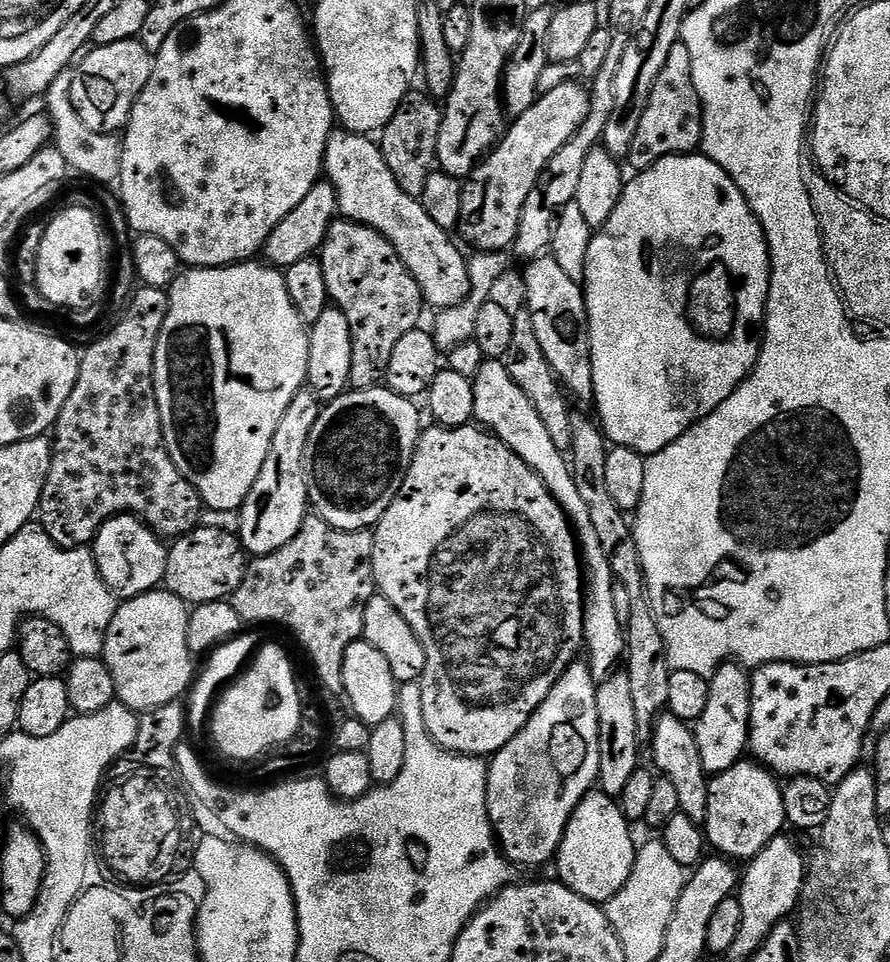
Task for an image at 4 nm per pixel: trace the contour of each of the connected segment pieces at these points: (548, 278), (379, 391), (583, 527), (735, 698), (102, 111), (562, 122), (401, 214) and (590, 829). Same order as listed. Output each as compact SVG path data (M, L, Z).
M545 254L536 260L529 260L523 265L522 277L525 284L526 311L530 314L530 322L534 322L534 334L538 337L538 346L542 346L542 354L546 354L546 362L550 362L552 373L566 389L573 401L591 405L596 391L594 390L594 370L592 369L592 347L588 337L588 307L584 301L583 287L558 266L558 262Z
M377 386L375 388L346 390L341 396L327 401L321 407L318 414L318 422L314 422L314 430L310 430L310 438L306 438L306 450L304 451L304 477L306 478L308 502L314 509L315 515L322 517L330 526L341 528L347 532L357 532L363 528L371 529L382 518L382 514L386 514L390 502L394 502L394 498L402 486L404 475L406 475L408 468L412 464L412 455L416 453L416 443L420 440L420 433L422 431L420 412L412 404L415 403L409 397L400 396L386 386Z
M496 358L485 359L484 365L472 380L474 390L475 419L492 435L497 436L503 444L550 490L550 494L558 502L576 533L576 547L580 554L580 574L584 583L584 646L586 659L592 676L598 682L605 680L610 673L621 667L626 656L624 633L626 625L618 622L618 614L614 607L614 586L616 576L610 570L610 558L606 558L606 550L602 550L602 542L598 542L598 533L594 531L594 521L590 518L590 510L578 491L578 486L572 477L572 469L565 453L554 446L554 441L546 431L542 418L538 418L538 410L518 390L518 382L510 378L508 367Z
M725 662L709 681L710 698L706 701L706 710L694 722L698 751L702 766L709 777L722 774L739 760L745 759L749 751L750 734L750 686L752 677L749 669L739 662Z
M139 39L93 47L79 61L80 69L70 80L82 122L86 122L90 130L119 133L127 125L138 94L142 94L146 82L150 82L153 59L153 53L148 52Z
M563 82L537 96L534 106L507 125L496 147L463 181L458 233L465 245L473 244L473 249L480 252L511 249L518 234L518 218L522 218L522 206L526 206L530 190L534 190L550 158L554 158L554 154L558 154L558 150L562 150L562 146L576 136L578 126L586 122L590 92L580 84L584 85L580 82Z
M333 131L328 139L326 154L324 155L324 172L327 183L334 186L336 191L336 207L339 215L345 220L352 220L355 224L361 224L367 228L378 230L398 250L398 258L410 270L414 282L418 282L420 292L424 296L425 305L429 309L441 310L452 306L458 306L471 294L471 280L468 273L469 261L460 253L461 245L455 239L451 240L450 232L438 226L430 215L426 214L421 201L415 196L406 194L402 186L394 179L394 173L390 166L386 166L386 158L382 158L379 143L375 139L359 132Z
M599 790L588 792L571 815L556 853L554 866L558 868L560 882L588 901L606 904L632 876L638 846L632 840L630 828L613 797Z

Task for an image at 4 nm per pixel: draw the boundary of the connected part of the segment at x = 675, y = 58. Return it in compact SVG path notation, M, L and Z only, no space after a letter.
M678 42L666 57L666 66L662 66L662 70L658 70L658 78L654 78L642 122L638 122L634 143L630 145L630 154L626 157L627 167L643 170L667 156L687 156L701 147L703 139L704 107L698 90L694 90L690 50Z

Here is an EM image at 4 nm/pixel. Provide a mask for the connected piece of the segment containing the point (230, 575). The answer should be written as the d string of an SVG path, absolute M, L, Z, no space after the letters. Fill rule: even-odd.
M197 526L185 536L175 537L168 548L166 558L166 570L163 587L175 594L178 599L189 606L205 604L206 602L218 602L228 600L242 586L242 578L246 574L250 563L250 557L240 545L240 537L235 531L227 532L224 528L204 528Z

